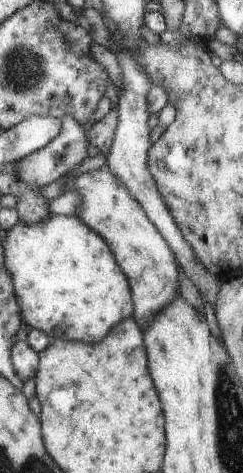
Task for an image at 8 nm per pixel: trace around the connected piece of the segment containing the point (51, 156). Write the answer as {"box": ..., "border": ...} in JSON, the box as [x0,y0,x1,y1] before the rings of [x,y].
{"box":[17,116,88,188],"border":[[[71,116],[63,118],[61,124],[60,134],[56,138],[53,138],[44,148],[19,160],[17,173],[20,180],[36,185],[38,188],[45,187],[75,169],[88,156],[87,138],[83,126]]]}

